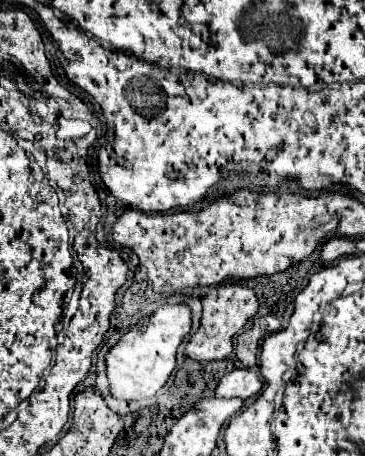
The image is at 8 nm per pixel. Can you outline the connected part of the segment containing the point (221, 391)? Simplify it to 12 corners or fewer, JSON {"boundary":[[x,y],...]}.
{"boundary":[[233,370],[219,380],[217,398],[247,402],[261,390],[253,370]]}

